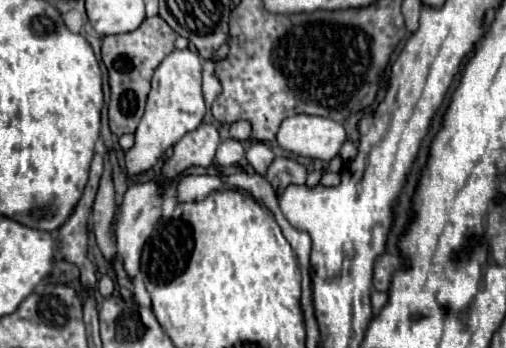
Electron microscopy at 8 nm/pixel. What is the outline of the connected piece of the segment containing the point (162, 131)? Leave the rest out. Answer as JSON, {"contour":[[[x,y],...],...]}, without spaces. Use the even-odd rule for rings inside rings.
{"contour":[[[173,50],[155,70],[151,92],[147,98],[145,114],[137,126],[135,132],[135,146],[127,150],[125,154],[125,166],[129,176],[143,174],[151,170],[157,160],[165,154],[167,148],[171,148],[175,142],[179,142],[187,132],[195,130],[205,116],[205,102],[201,92],[201,74],[203,64],[195,50]]]}

